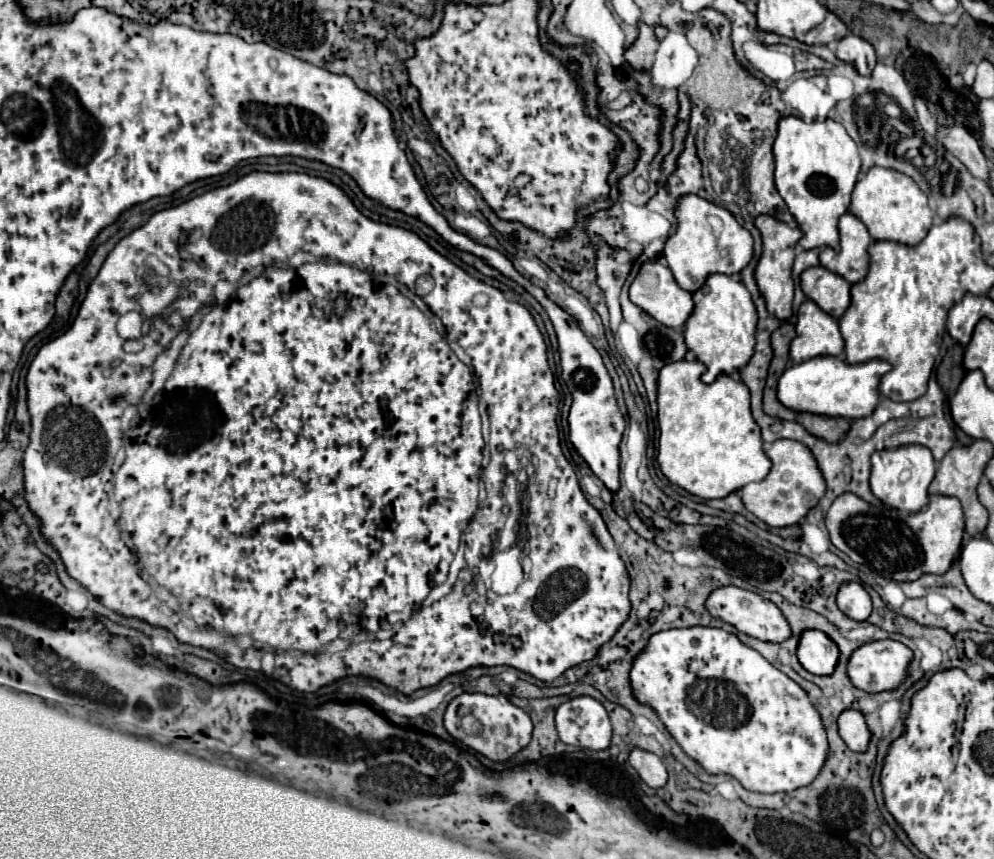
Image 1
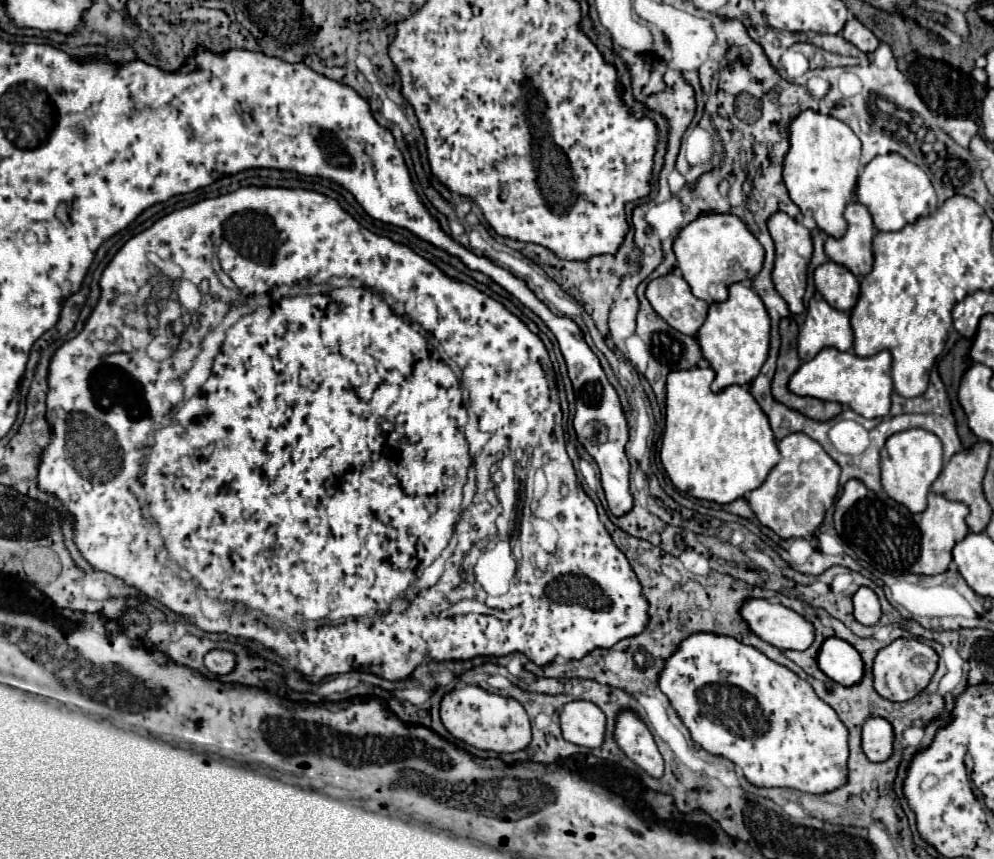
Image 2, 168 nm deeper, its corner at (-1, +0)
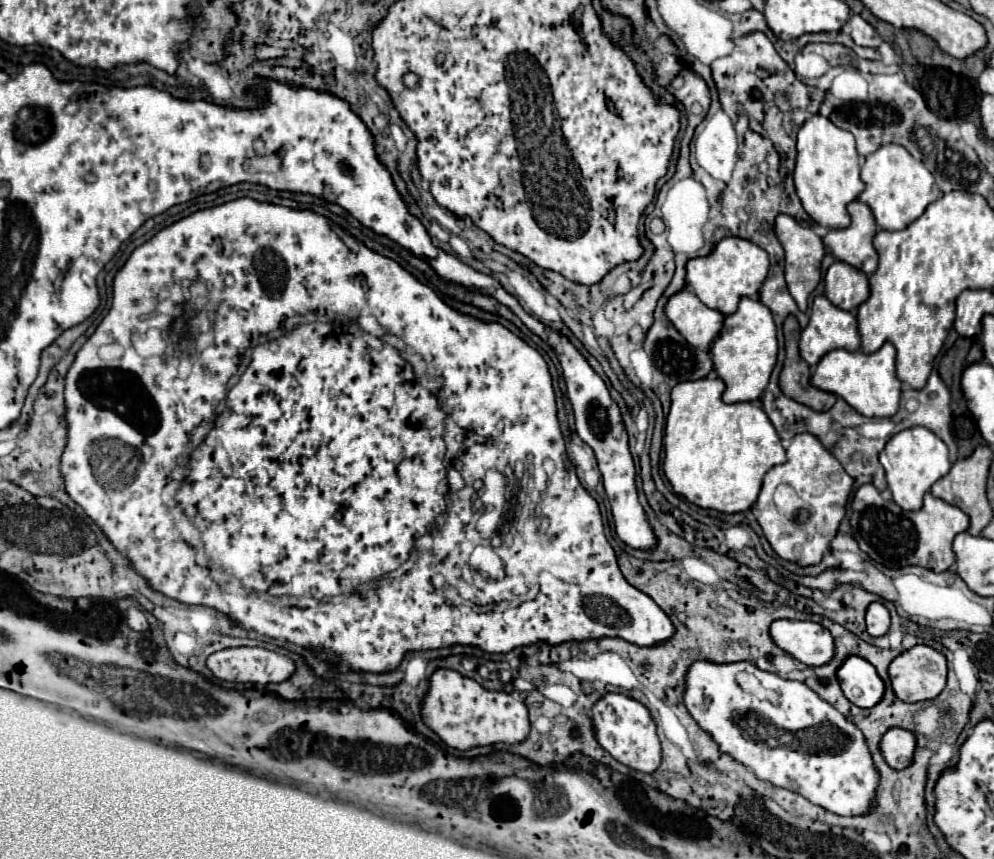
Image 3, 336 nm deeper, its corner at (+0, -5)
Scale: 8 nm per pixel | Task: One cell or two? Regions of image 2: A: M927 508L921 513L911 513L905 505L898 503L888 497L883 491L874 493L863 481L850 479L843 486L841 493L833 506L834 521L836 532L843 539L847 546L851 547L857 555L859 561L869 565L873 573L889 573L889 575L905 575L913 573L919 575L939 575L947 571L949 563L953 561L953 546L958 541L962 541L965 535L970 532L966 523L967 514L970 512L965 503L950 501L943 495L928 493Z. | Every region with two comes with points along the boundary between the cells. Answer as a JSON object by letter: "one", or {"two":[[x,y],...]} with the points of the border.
{"A":"one"}

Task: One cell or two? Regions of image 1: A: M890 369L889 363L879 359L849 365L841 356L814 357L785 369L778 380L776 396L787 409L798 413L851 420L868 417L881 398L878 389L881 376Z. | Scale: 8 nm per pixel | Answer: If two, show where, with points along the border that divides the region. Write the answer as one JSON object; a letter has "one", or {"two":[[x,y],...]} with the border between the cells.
{"A":"one"}

